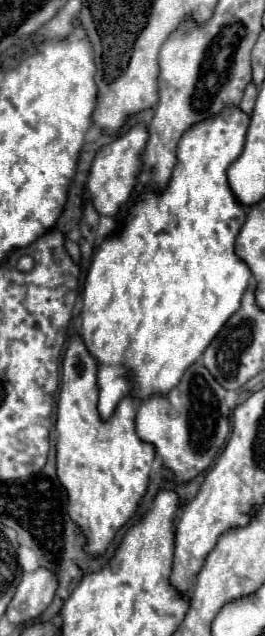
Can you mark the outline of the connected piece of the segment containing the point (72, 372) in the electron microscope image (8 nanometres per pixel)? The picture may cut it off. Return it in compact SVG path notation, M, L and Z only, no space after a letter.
M73 333L69 347L63 357L61 393L57 403L57 475L69 493L69 517L79 525L81 533L87 537L87 553L103 553L117 529L123 527L137 511L149 483L149 471L155 457L155 447L141 441L135 433L135 399L131 395L123 397L109 419L101 419L97 411L99 387L97 387L97 359L87 351L79 333Z

